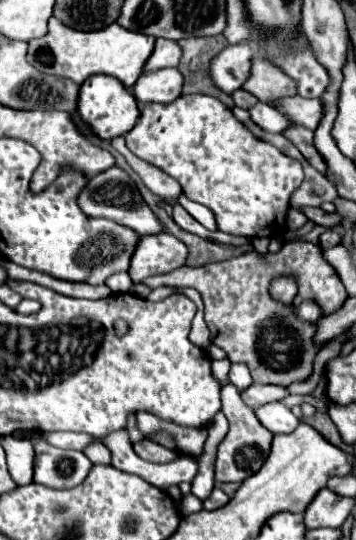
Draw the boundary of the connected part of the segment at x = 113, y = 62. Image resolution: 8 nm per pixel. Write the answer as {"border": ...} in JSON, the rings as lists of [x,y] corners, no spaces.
{"border":[[[50,18],[50,30],[46,36],[30,40],[28,60],[40,72],[70,78],[76,84],[82,84],[86,78],[94,74],[108,74],[118,78],[126,88],[132,88],[138,76],[144,72],[144,64],[154,50],[156,38],[146,34],[130,32],[120,24],[110,24],[96,32],[80,32],[74,28],[64,26],[58,18]]]}

